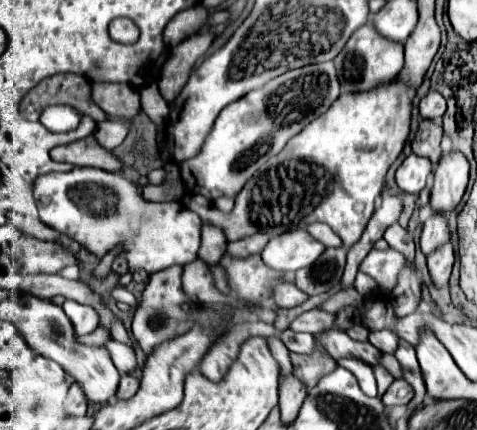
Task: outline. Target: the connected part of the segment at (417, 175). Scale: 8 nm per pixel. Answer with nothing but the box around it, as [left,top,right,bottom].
[396,154,432,194]

